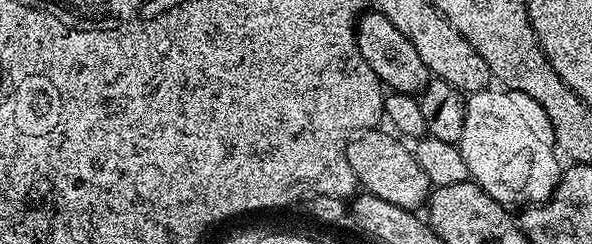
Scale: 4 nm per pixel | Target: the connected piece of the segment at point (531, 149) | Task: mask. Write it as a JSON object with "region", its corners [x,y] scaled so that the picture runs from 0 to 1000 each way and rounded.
{"region":[[[858,369],[833,373],[791,381],[785,414],[785,496],[775,602],[784,623],[785,652],[792,660],[794,725],[824,803],[836,811],[836,828],[845,836],[855,844],[921,836],[934,803],[934,783],[941,775],[941,750],[948,742],[951,701],[951,672],[938,619],[936,578],[924,553],[909,463],[894,459],[895,406],[890,385]]]}

